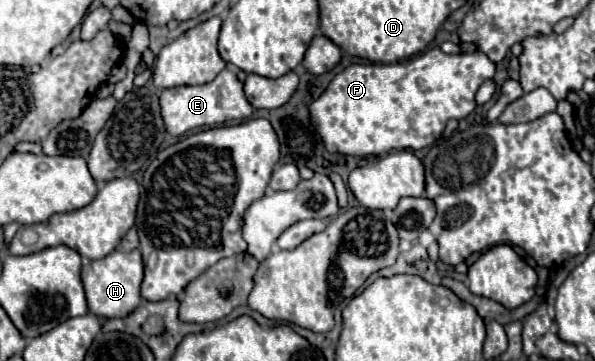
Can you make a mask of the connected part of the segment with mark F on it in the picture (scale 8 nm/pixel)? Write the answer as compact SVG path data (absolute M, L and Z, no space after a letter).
M440 47L402 63L350 65L310 103L310 123L330 153L380 157L398 149L424 149L444 133L450 119L464 119L476 109L474 95L494 71L494 63L482 51L446 55Z

